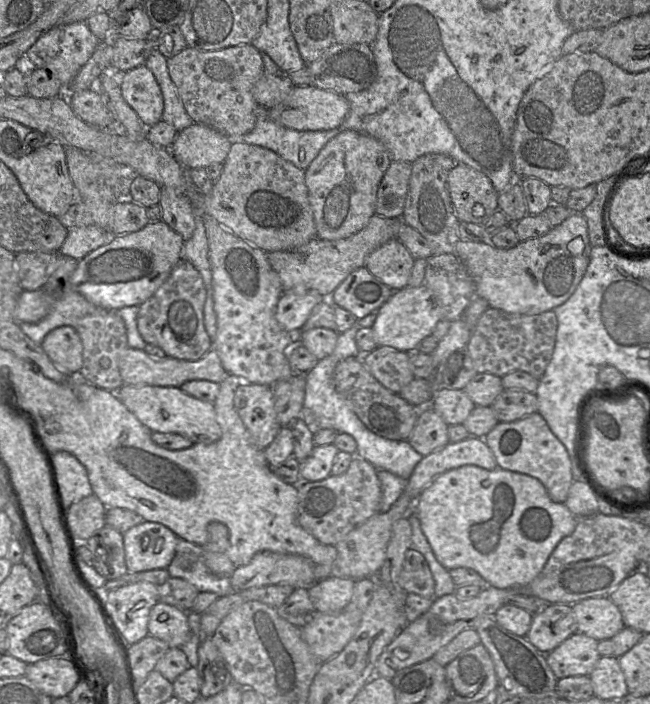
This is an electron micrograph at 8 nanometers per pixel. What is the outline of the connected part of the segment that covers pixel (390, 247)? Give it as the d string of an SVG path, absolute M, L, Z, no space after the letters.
M393 238L370 253L365 266L394 292L407 287L414 261L405 245Z

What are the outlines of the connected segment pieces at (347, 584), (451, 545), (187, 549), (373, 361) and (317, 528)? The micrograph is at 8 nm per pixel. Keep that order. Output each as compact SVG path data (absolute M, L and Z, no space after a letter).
M332 574L314 583L309 589L309 597L319 612L331 614L345 608L352 599L355 580Z
M463 465L458 468L448 470L438 475L419 494L414 503L414 511L420 521L422 532L426 536L439 563L447 570L458 567L466 567L479 573L486 582L486 586L499 589L524 588L541 572L549 556L564 538L575 530L577 516L575 516L564 503L557 503L550 499L544 485L535 477L527 474L509 471L497 465L493 470L484 469L476 465Z
M178 538L177 540L175 556L171 561L170 565L167 567L167 571L169 572L170 577L181 578L188 581L189 583L194 585L199 592L212 592L217 594L219 597L229 595L234 592L239 592L233 590L229 577L217 576L207 568L207 566L204 563L203 547L198 546L197 544L194 544L182 538Z
M377 347L363 354L361 360L379 383L398 394L414 379L410 363L411 353L390 347Z
M357 455L353 456L348 469L341 475L329 475L311 482L299 480L292 485L298 490L299 525L323 545L335 545L356 526L380 512L382 491L377 468Z

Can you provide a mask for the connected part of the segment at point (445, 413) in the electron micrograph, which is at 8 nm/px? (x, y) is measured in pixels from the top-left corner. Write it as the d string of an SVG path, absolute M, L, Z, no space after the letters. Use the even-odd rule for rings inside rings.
M440 389L433 394L432 408L448 424L462 424L476 407L462 389Z

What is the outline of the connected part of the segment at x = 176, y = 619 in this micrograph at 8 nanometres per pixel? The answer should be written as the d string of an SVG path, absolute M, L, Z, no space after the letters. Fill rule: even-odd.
M158 602L150 610L148 635L163 640L170 648L180 648L193 636L188 616L189 612Z

